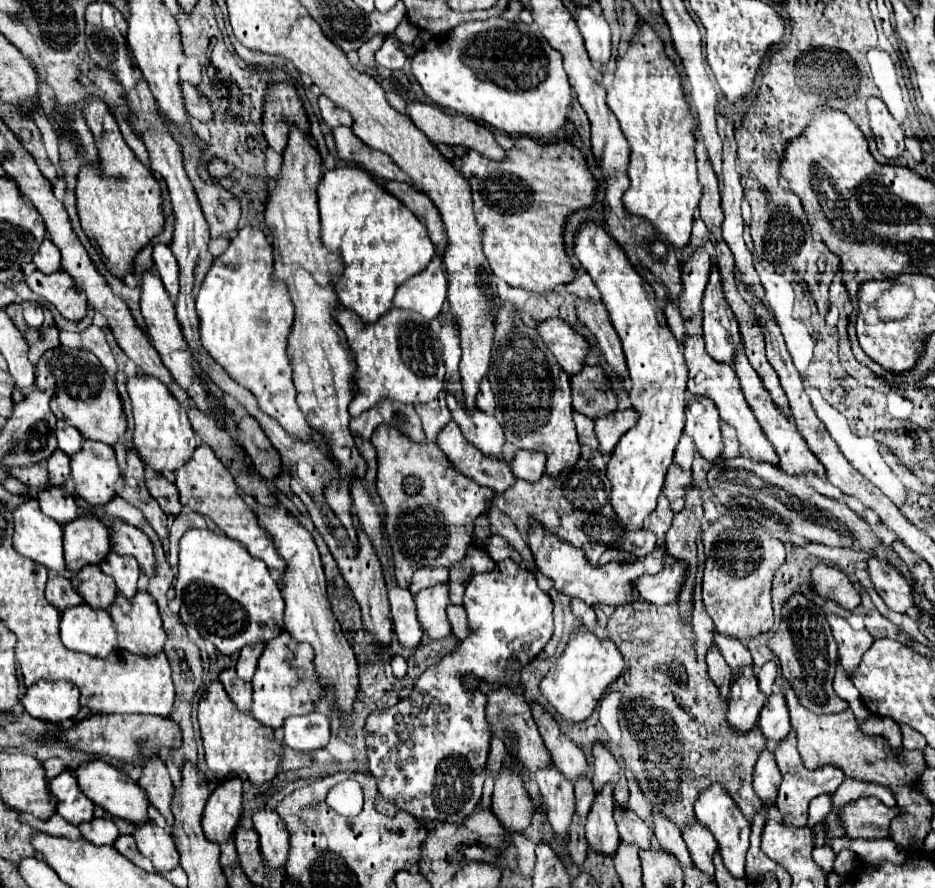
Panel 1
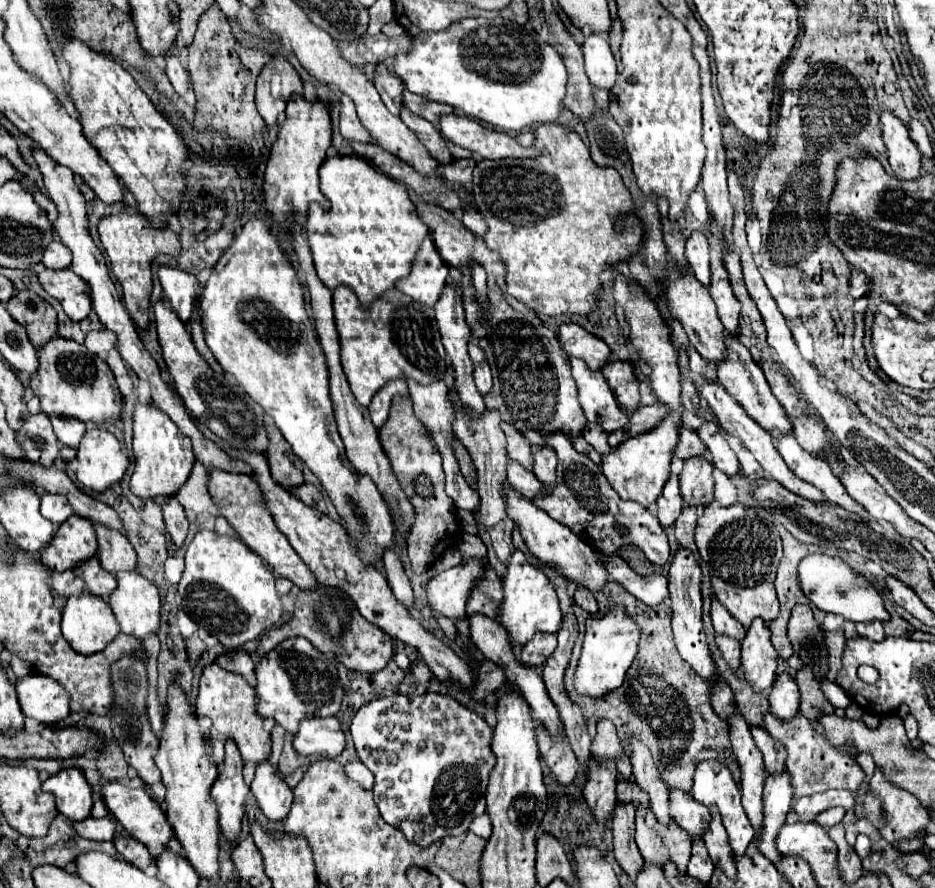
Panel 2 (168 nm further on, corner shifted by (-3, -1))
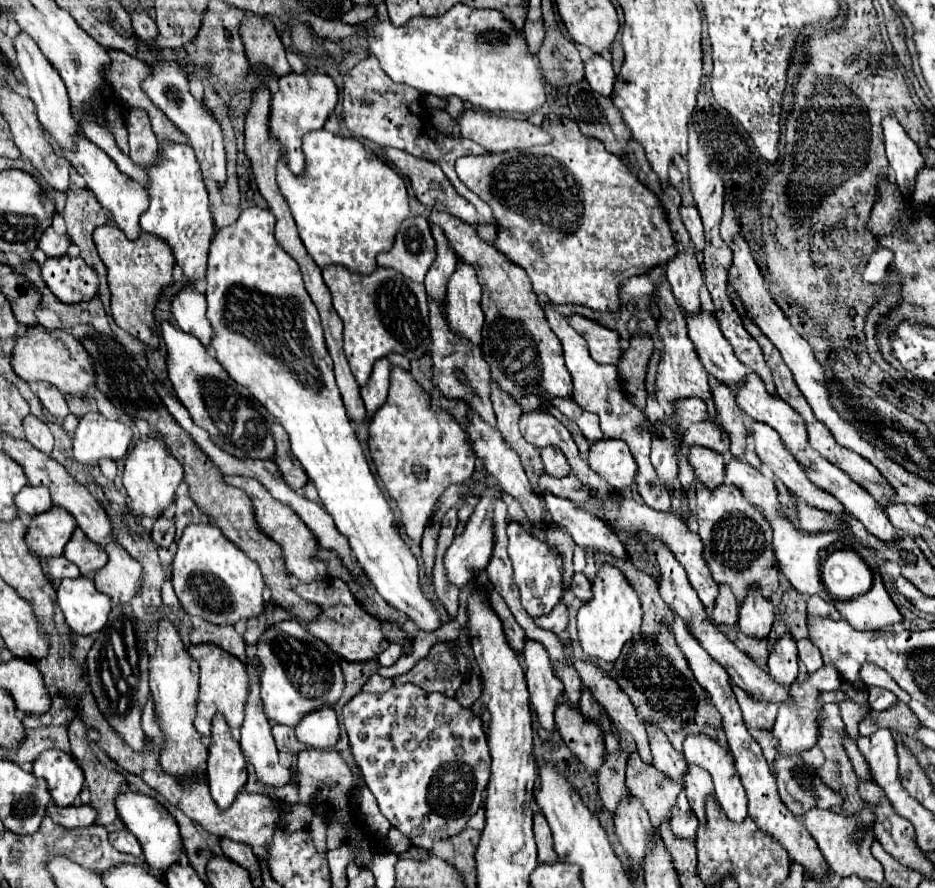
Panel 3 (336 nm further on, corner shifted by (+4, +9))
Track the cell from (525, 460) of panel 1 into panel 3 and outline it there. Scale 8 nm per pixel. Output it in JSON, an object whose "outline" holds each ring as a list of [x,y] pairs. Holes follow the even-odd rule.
{"outline":[[[556,446],[542,448],[542,460],[544,460],[546,474],[550,474],[554,478],[564,478],[570,474],[570,464],[568,464],[566,456]]]}

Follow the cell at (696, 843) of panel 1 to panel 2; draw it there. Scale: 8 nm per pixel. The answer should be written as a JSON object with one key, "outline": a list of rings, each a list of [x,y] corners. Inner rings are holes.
{"outline":[[[671,792],[671,816],[675,818],[675,824],[687,832],[691,842],[703,838],[709,830],[711,814],[707,806],[699,806],[689,794]]]}

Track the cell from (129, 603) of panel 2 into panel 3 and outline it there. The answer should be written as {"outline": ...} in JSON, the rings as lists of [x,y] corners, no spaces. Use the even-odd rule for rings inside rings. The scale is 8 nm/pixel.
{"outline":[[[104,544],[108,562],[94,572],[94,584],[100,592],[108,594],[112,602],[130,602],[138,594],[142,582],[142,566],[118,544]]]}

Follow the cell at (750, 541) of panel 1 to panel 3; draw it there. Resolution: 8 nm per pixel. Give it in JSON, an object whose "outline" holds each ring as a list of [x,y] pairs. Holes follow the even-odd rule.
{"outline":[[[696,482],[698,534],[704,544],[704,560],[718,584],[728,584],[738,602],[744,600],[752,584],[762,588],[766,598],[778,588],[778,566],[772,552],[772,528],[760,510],[752,508],[736,486],[718,486],[714,490]]]}

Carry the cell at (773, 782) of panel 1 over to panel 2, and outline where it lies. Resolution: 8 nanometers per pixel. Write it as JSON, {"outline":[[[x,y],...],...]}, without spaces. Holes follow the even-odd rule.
{"outline":[[[759,728],[759,730],[751,730],[755,746],[761,750],[763,754],[763,764],[769,776],[777,776],[785,770],[783,766],[783,746],[779,746],[779,742],[775,742],[767,730]]]}

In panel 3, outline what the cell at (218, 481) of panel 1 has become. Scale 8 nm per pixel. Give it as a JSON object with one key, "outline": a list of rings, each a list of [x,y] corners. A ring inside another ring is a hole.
{"outline":[[[226,476],[226,484],[232,484],[232,486],[236,486],[236,488],[242,488],[242,490],[250,496],[250,500],[252,500],[252,504],[254,504],[254,514],[256,514],[256,518],[258,518],[260,528],[262,528],[274,542],[278,542],[278,544],[282,546],[282,550],[284,550],[284,554],[286,554],[286,568],[288,568],[288,572],[290,572],[292,576],[296,576],[300,582],[324,580],[324,578],[328,576],[328,570],[326,570],[324,562],[318,560],[318,558],[314,558],[314,554],[316,554],[316,550],[318,550],[318,540],[316,540],[316,536],[312,534],[310,528],[306,528],[306,524],[298,518],[298,514],[296,514],[290,506],[286,506],[286,504],[274,500],[274,498],[270,496],[270,492],[268,492],[258,480],[244,478],[244,476]]]}

